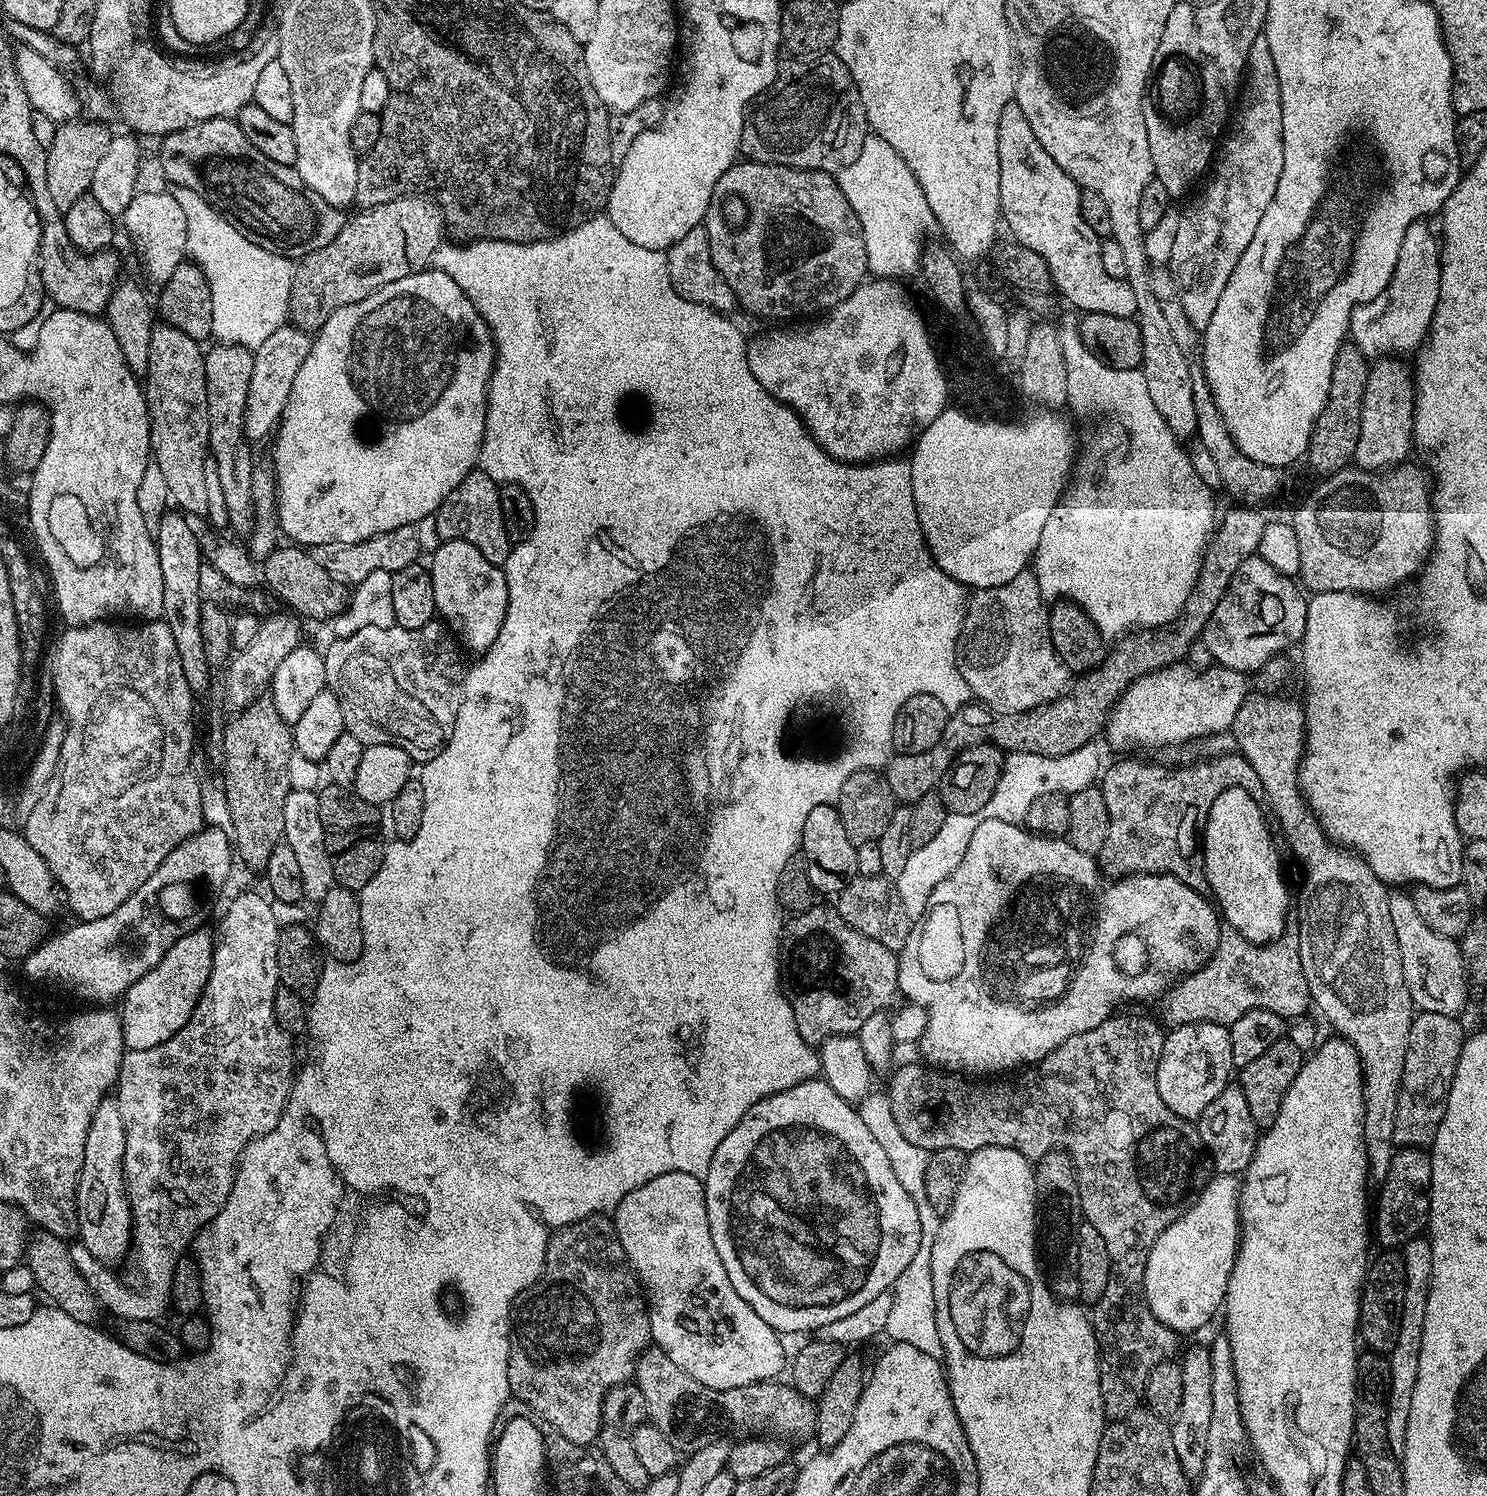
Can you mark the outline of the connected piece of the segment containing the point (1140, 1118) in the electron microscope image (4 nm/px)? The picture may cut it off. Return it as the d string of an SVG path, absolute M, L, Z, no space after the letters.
M1113 1014L1108 1019L1094 1026L1094 1030L1086 1030L1082 1034L1074 1034L1066 1038L1056 1049L1046 1058L1042 1058L1040 1063L1035 1066L1028 1066L1023 1069L1013 1080L1000 1080L995 1082L973 1082L968 1078L961 1078L956 1074L941 1074L935 1067L920 1064L904 1064L892 1076L892 1081L886 1087L886 1095L890 1102L890 1110L894 1110L894 1122L898 1122L898 1130L909 1142L914 1142L914 1146L924 1148L928 1152L937 1152L943 1148L950 1150L962 1150L966 1154L971 1154L982 1150L986 1146L1006 1146L1007 1148L1040 1148L1039 1150L1066 1150L1072 1157L1072 1165L1076 1171L1076 1181L1078 1182L1078 1194L1080 1195L1080 1205L1084 1211L1083 1219L1106 1238L1106 1250L1110 1253L1110 1282L1106 1282L1106 1290L1102 1290L1102 1298L1098 1298L1096 1304L1091 1305L1090 1319L1094 1333L1094 1343L1100 1352L1100 1389L1102 1390L1102 1406L1104 1415L1109 1421L1121 1420L1126 1418L1136 1408L1141 1407L1144 1398L1144 1387L1146 1378L1154 1366L1158 1366L1163 1360L1176 1360L1181 1351L1181 1337L1170 1326L1162 1326L1158 1318L1150 1310L1150 1306L1144 1297L1144 1271L1146 1270L1146 1258L1154 1246L1154 1242L1184 1213L1192 1207L1202 1194L1202 1190L1207 1186L1210 1179L1210 1160L1204 1150L1204 1143L1200 1140L1199 1127L1191 1120L1183 1120L1166 1102L1162 1102L1162 1094L1158 1094L1158 1082L1156 1081L1156 1071L1158 1062L1162 1054L1164 1045L1165 1029L1159 1023L1155 1024L1152 1020L1147 1020L1144 1016L1119 1016Z

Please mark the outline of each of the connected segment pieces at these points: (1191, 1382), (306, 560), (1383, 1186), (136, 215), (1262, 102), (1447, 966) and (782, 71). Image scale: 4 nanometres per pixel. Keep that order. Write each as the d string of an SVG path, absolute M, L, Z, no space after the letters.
M1207 1347L1187 1348L1183 1349L1182 1359L1179 1361L1182 1370L1182 1406L1178 1406L1178 1414L1172 1417L1170 1427L1174 1450L1178 1454L1178 1462L1182 1462L1182 1470L1190 1478L1199 1478L1206 1458L1206 1434L1210 1430L1210 1414L1214 1414L1214 1370L1212 1354Z
M288 546L292 548L277 548L262 562L262 580L268 583L270 591L274 592L284 604L289 604L293 613L301 617L309 616L312 620L331 621L337 616L345 604L348 603L350 588L347 583L331 577L314 560L314 558L300 546Z
M1397 1147L1392 1154L1388 1177L1379 1181L1380 1209L1374 1212L1374 1236L1380 1239L1380 1248L1384 1250L1400 1250L1406 1242L1417 1239L1428 1227L1428 1191L1432 1177L1432 1158L1422 1148Z
M140 190L130 200L130 205L120 218L149 280L155 286L163 286L187 257L186 214L183 213L182 206L178 205L173 193Z
M1262 34L1254 39L1254 44L1250 47L1246 79L1242 84L1238 108L1239 104L1240 113L1235 113L1230 124L1232 133L1228 132L1223 137L1222 147L1215 157L1216 173L1213 174L1212 181L1205 186L1200 201L1180 217L1178 234L1174 238L1174 254L1170 261L1171 275L1180 290L1182 310L1192 325L1201 330L1214 315L1218 298L1222 298L1222 290L1226 290L1226 282L1230 282L1230 274L1234 274L1238 258L1242 258L1242 250L1250 246L1250 238L1254 238L1254 230L1258 230L1258 222L1262 222L1262 214L1266 214L1266 206L1270 206L1278 190L1278 178L1282 178L1282 90L1278 86L1278 70L1274 70L1274 58L1270 55L1270 42Z
M1393 891L1388 897L1388 905L1390 922L1394 922L1394 934L1398 938L1402 974L1406 978L1413 1005L1420 1012L1459 1017L1468 1000L1468 988L1470 989L1459 943L1451 936L1434 934L1434 930L1430 930L1430 926L1426 926L1426 922L1418 918L1418 910L1414 910L1414 902L1407 891Z
M788 58L777 67L776 81L760 93L744 118L740 147L749 161L838 174L858 158L858 150L870 134L860 91L841 60L824 59L828 58Z

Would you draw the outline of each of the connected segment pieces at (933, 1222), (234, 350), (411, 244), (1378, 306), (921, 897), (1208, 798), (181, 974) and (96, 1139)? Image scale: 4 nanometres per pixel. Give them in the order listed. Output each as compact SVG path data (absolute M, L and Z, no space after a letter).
M920 1204L918 1207L918 1222L920 1223L920 1245L918 1254L910 1258L906 1270L898 1274L890 1289L890 1319L887 1320L884 1332L889 1341L897 1344L915 1346L918 1350L937 1358L943 1357L942 1338L938 1338L938 1322L934 1306L934 1278L930 1274L930 1250L934 1250L934 1238L938 1238L942 1213L934 1210L930 1204Z
M213 343L212 349L204 352L206 370L206 406L210 434L208 450L210 459L217 464L219 481L222 484L222 502L227 527L232 527L240 538L247 537L254 522L254 499L251 478L257 457L252 457L253 445L244 432L246 394L250 390L250 374L254 374L254 352L240 344Z
M405 196L355 214L353 220L345 219L338 238L330 246L299 257L293 267L288 320L306 333L319 332L334 310L362 302L362 298L411 272L425 271L445 239L442 210L427 196Z
M1417 222L1411 224L1406 230L1406 238L1402 238L1402 246L1400 247L1400 253L1398 254L1398 262L1396 263L1397 275L1390 278L1390 282L1386 286L1386 290L1380 296L1375 296L1370 302L1365 304L1359 304L1357 308L1350 314L1350 322L1348 323L1348 330L1350 333L1351 343L1357 344L1357 346L1362 350L1362 354L1369 358L1388 358L1393 354L1404 354L1400 352L1412 352L1415 353L1417 349L1423 345L1430 329L1432 326L1432 319L1436 313L1436 307L1440 301L1440 244L1438 243L1438 236L1435 231L1432 232L1427 228L1427 223Z
M1095 743L1079 747L1068 754L1058 756L1034 754L1020 751L1007 753L1003 764L1003 774L1000 775L994 794L986 806L977 814L958 814L949 812L946 822L942 824L938 834L930 842L919 845L906 858L906 866L902 866L902 874L895 877L896 892L902 898L902 906L910 918L919 918L928 911L930 894L950 874L958 868L958 862L966 854L970 846L970 838L974 838L974 830L978 830L981 820L1005 820L1011 824L1024 824L1024 816L1028 808L1043 795L1072 795L1078 790L1091 788L1102 772L1100 754Z
M1230 751L1205 759L1181 768L1163 768L1144 760L1120 760L1103 769L1098 787L1106 798L1110 831L1106 846L1098 854L1098 863L1109 877L1183 877L1184 867L1195 852L1197 855L1202 825L1214 800L1228 787L1242 787L1257 798L1263 797L1262 778L1254 774L1254 766L1245 756Z
M201 926L178 938L174 946L166 950L162 962L158 962L154 970L142 974L142 978L138 978L138 982L134 982L122 997L118 1015L127 1051L150 1050L150 1046L158 1046L174 1038L180 1026L191 1020L212 969L214 936L206 928Z
M109 1094L104 1097L103 1100L98 1102L98 1106L94 1110L92 1115L92 1121L90 1122L90 1130L86 1134L86 1146L84 1147L84 1153L82 1154L82 1166L80 1167L80 1173L76 1179L76 1226L78 1229L79 1243L86 1246L86 1250L90 1250L90 1254L94 1254L99 1260L105 1262L116 1262L112 1260L120 1260L124 1255L129 1255L130 1249L133 1247L132 1243L132 1203L128 1201L128 1188L124 1185L124 1150L125 1150L126 1134L124 1133L124 1127L122 1126L122 1114L120 1113L120 1107L116 1101L115 1095Z

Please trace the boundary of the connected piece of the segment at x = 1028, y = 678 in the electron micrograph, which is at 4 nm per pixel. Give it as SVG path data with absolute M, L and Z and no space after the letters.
M1025 570L1022 574L1018 574L1018 578L1014 578L1006 586L978 588L971 593L967 609L964 613L964 628L960 632L958 656L962 661L960 664L960 673L962 674L962 678L966 678L966 686L970 686L973 697L975 697L979 703L987 704L988 707L993 708L996 712L1005 712L1006 714L1029 712L1032 708L1037 708L1043 704L1050 704L1053 700L1059 700L1060 697L1069 695L1070 673L1068 669L1060 663L1058 657L1056 657L1056 651L1052 645L1052 635L1048 629L1048 608L1040 593L1035 571Z

